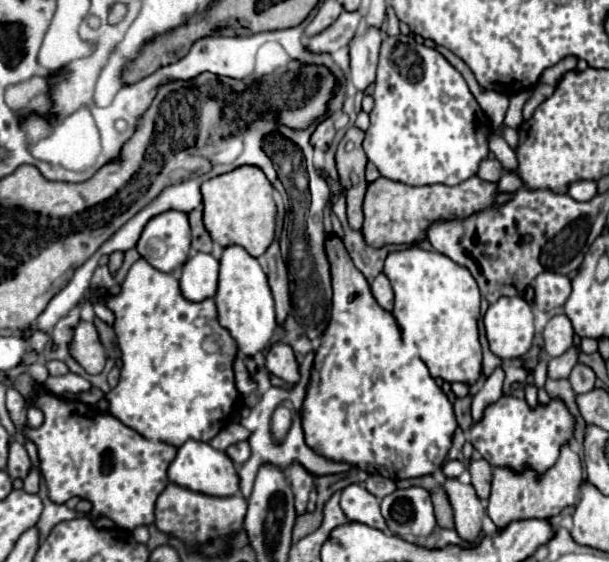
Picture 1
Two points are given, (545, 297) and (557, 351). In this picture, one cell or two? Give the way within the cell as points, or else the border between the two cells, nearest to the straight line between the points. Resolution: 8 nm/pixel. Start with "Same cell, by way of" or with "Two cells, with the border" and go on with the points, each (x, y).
Two cells, with the border (545, 349), (545, 339), (543, 337), (545, 325), (557, 313), (565, 313)

